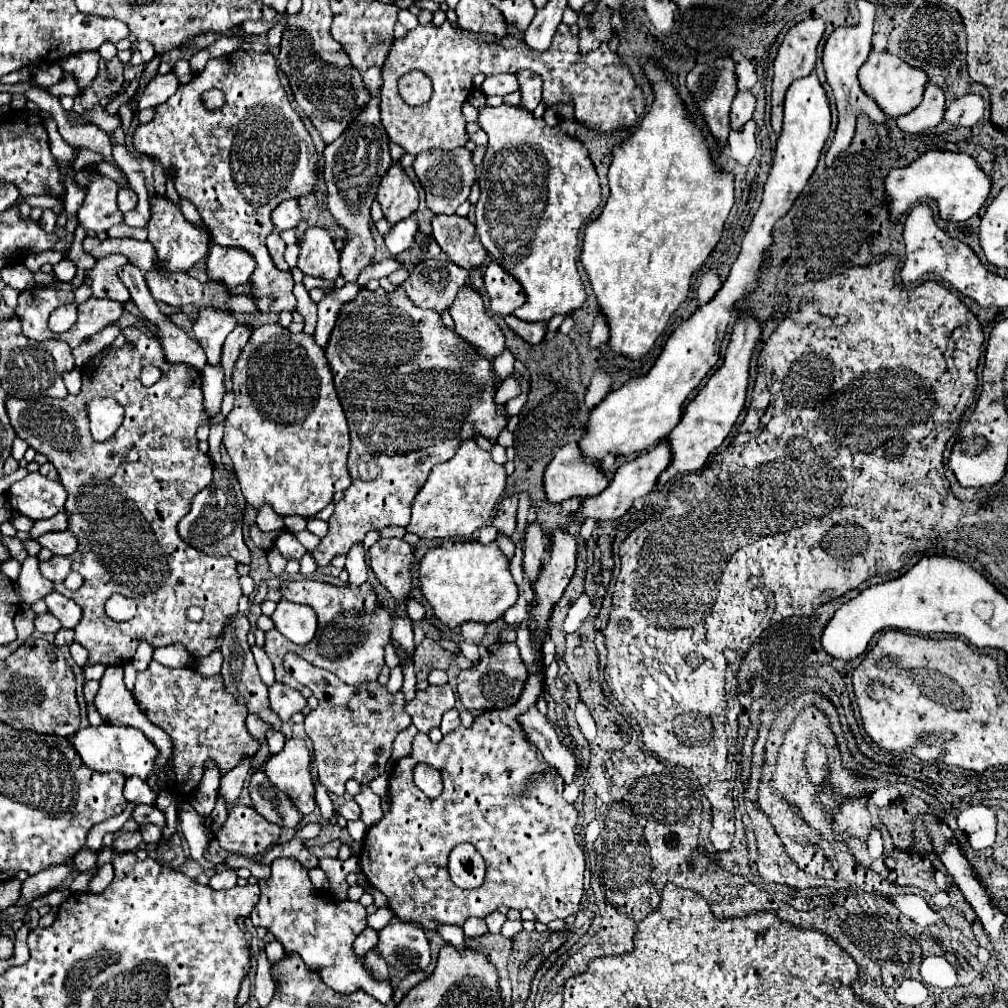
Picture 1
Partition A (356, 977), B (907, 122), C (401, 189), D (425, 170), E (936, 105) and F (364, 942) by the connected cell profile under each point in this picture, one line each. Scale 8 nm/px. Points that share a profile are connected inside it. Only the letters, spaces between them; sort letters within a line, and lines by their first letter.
A
B E
C
D
F

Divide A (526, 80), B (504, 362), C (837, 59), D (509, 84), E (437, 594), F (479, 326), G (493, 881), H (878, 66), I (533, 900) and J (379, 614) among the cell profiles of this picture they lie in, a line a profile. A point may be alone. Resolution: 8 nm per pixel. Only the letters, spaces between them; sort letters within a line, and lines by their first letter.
A
B
C
D
E
F
G I
H
J

